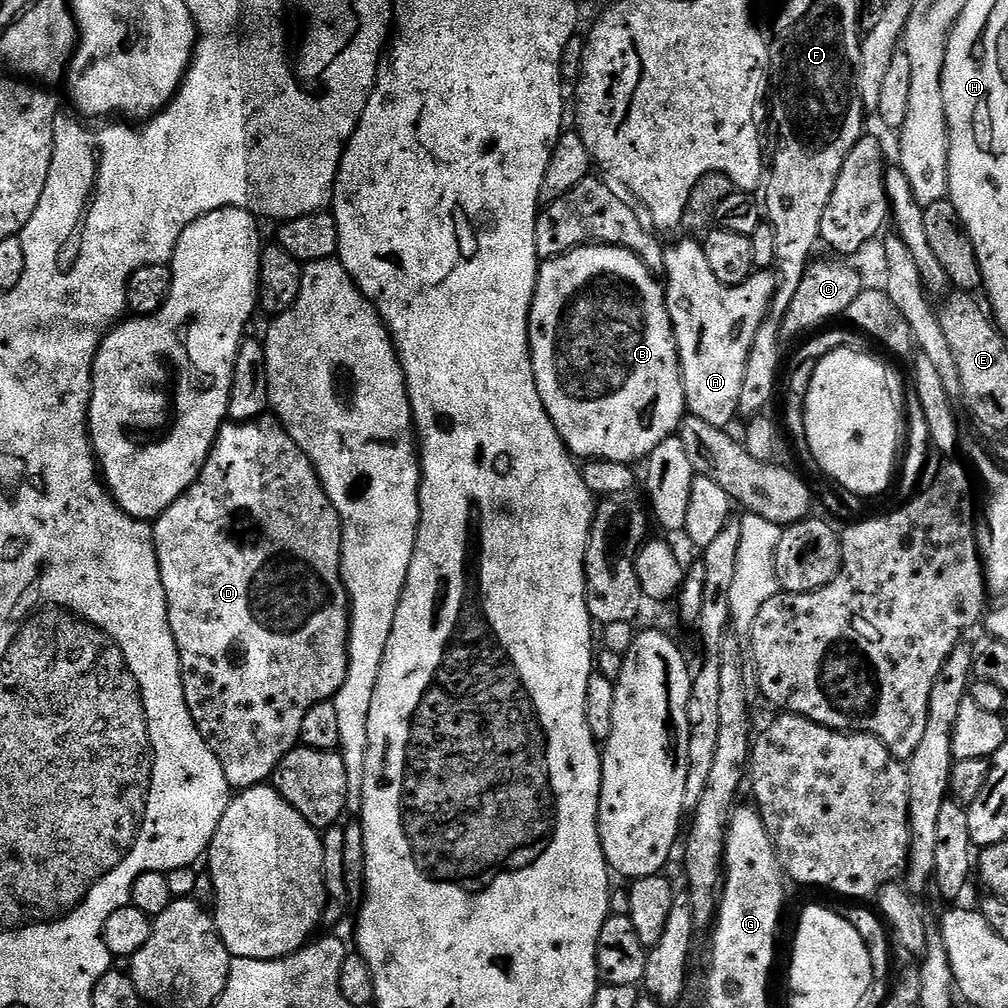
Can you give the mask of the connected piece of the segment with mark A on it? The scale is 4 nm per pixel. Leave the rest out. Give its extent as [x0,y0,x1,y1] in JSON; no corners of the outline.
[664,240,777,429]

